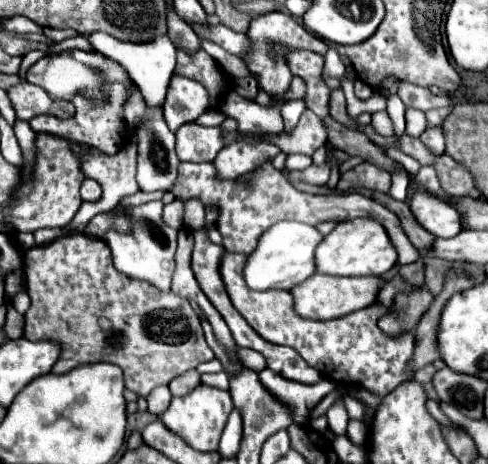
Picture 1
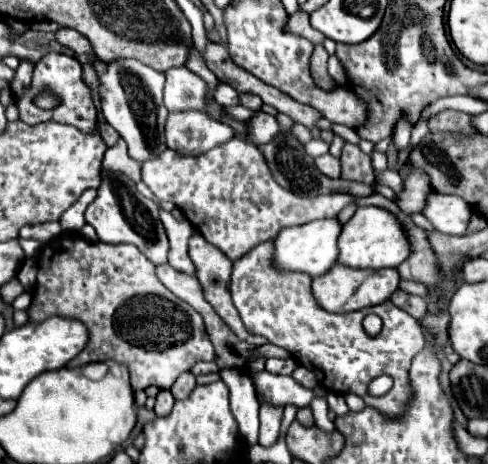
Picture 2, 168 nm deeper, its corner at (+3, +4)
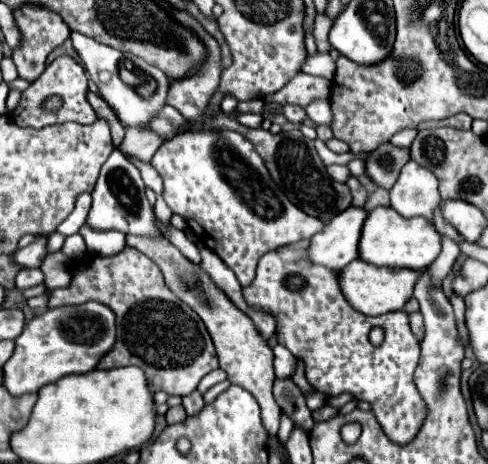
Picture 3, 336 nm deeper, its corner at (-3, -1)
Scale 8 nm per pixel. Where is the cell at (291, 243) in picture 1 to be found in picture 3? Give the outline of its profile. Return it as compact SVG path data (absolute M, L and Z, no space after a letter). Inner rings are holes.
M348 207L332 219L320 233L312 237L308 257L310 261L328 269L340 271L358 257L358 241L368 211L362 207Z

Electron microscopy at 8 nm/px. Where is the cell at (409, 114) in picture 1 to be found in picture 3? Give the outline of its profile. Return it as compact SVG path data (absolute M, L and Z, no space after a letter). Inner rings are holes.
M382 143L366 157L366 175L372 179L374 185L390 191L392 183L396 183L400 169L410 159L410 149L394 147L392 143Z

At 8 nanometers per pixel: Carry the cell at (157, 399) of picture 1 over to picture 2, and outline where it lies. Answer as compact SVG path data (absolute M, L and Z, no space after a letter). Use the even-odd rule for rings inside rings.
M160 390L160 394L156 396L156 404L154 404L154 412L156 412L156 416L166 416L170 410L172 410L172 406L174 406L174 396L170 394L170 390Z

